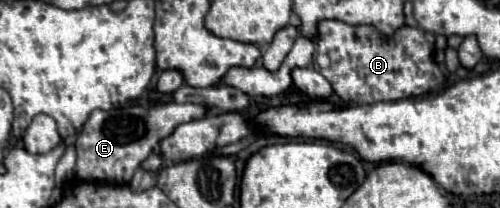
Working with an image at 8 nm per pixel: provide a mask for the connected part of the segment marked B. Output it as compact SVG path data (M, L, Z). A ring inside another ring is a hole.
M323 20L319 32L317 52L331 58L329 70L321 70L321 74L331 82L333 92L343 102L367 106L375 102L389 102L389 98L411 98L427 94L443 82L443 72L433 62L435 36L431 32L403 26L391 38L383 40L375 28L353 28L337 20ZM421 66L427 66L427 72L421 74Z

